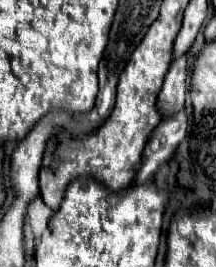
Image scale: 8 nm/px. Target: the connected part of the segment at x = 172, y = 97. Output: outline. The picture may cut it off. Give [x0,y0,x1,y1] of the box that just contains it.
[158,53,188,117]

